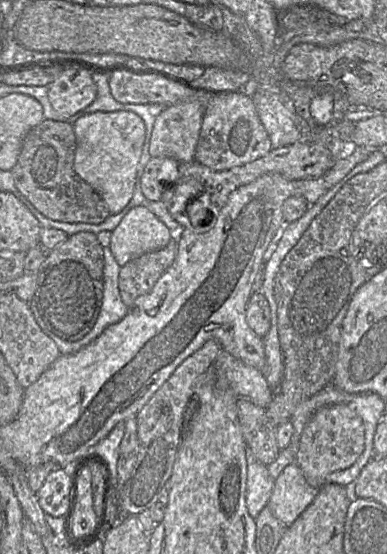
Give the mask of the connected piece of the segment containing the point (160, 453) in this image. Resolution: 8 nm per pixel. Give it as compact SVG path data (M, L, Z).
M206 341L176 368L136 415L138 452L129 479L117 491L116 500L121 512L137 516L158 502L160 492L172 474L181 442L185 408L193 395L196 381L213 365L221 350L218 341Z

